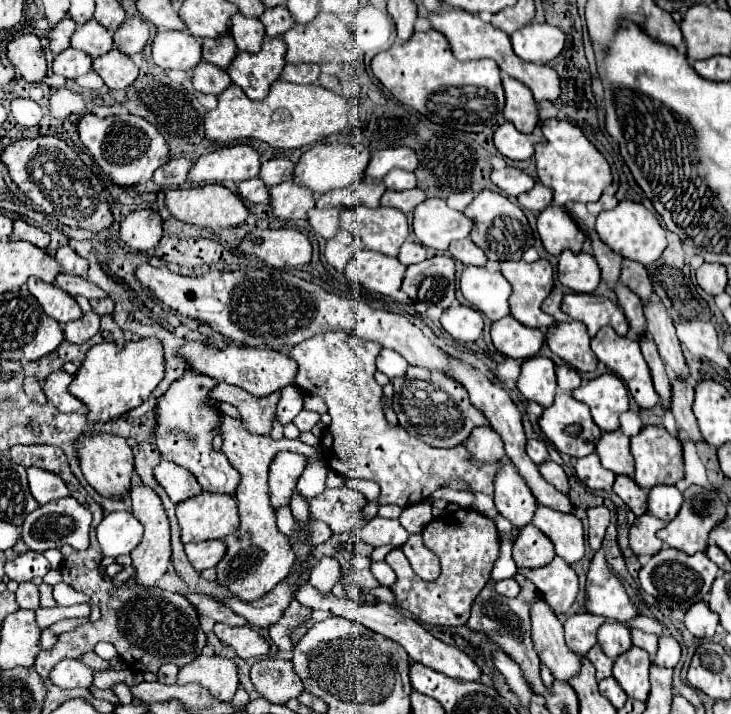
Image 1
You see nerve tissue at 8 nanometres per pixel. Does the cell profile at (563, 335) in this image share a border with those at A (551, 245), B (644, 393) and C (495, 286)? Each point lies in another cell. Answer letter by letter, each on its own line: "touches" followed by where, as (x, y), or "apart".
A: apart
B: touches (592, 350)
C: apart

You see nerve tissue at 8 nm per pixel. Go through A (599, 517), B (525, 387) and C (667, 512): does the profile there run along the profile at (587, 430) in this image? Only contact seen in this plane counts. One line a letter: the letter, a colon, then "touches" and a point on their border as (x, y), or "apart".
A: apart
B: touches (553, 399)
C: apart

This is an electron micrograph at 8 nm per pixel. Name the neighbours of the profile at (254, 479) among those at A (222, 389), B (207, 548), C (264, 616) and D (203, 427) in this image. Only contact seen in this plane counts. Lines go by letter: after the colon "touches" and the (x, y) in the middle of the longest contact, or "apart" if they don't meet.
A: touches (251, 431)
B: touches (225, 553)
C: touches (264, 594)
D: touches (232, 467)

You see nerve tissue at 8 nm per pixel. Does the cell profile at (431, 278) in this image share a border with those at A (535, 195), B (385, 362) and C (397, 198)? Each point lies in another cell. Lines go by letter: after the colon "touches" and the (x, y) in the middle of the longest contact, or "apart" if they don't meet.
A: apart
B: apart
C: apart

